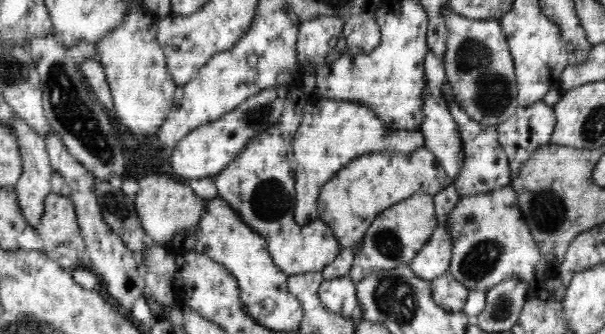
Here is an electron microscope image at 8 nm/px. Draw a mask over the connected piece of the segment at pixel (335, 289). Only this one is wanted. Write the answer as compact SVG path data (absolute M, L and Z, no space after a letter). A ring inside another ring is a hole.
M347 276L323 280L319 287L319 298L327 310L348 318L359 305L356 284Z

